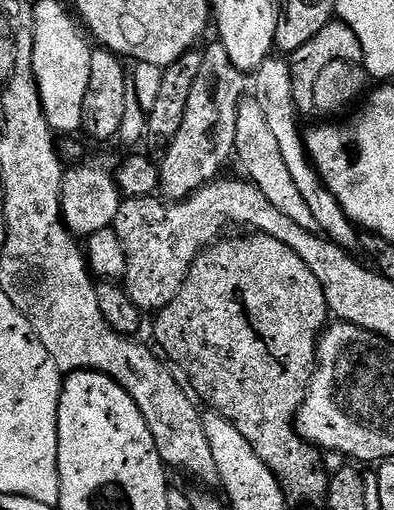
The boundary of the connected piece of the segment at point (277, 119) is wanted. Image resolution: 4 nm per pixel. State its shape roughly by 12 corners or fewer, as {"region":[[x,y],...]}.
{"region":[[288,59],[255,71],[255,99],[317,232],[356,249],[358,229],[305,148]]}

